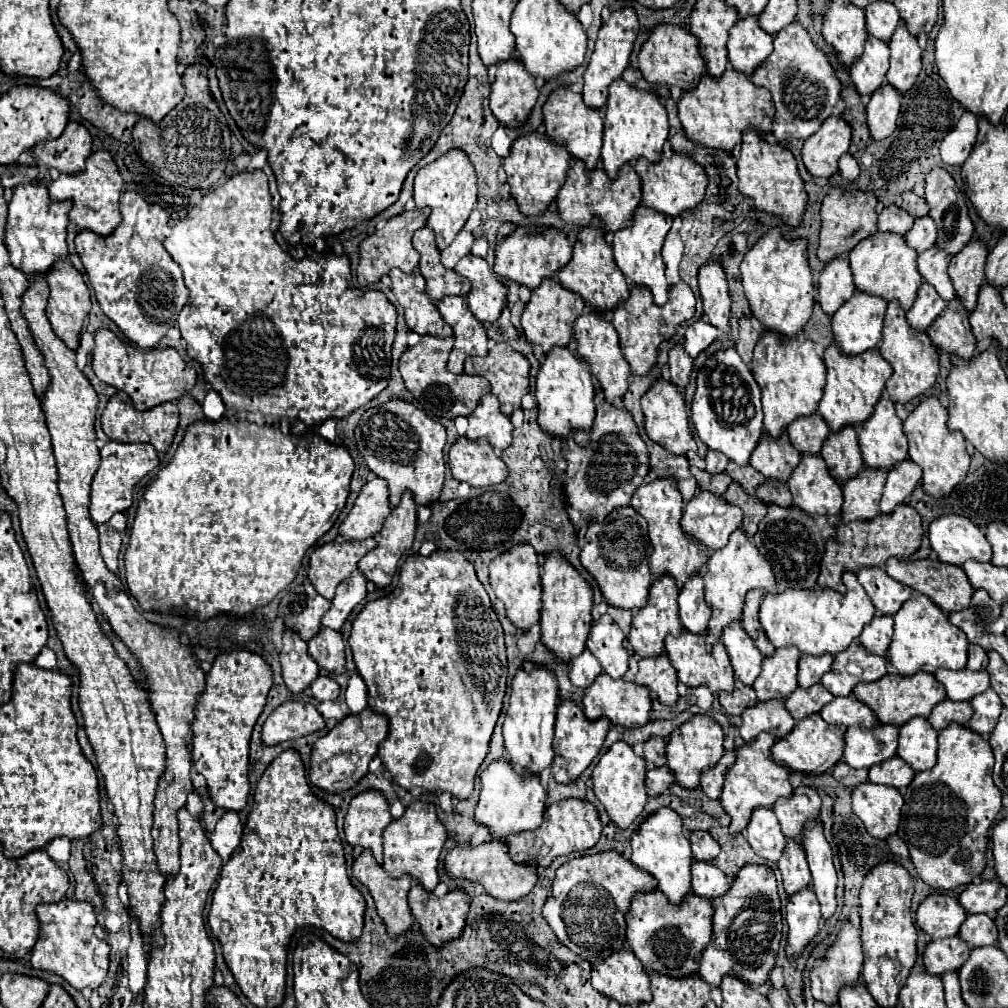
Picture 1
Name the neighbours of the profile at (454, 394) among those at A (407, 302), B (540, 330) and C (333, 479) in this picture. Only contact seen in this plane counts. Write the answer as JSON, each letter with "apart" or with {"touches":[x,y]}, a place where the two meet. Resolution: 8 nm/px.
{"A":{"touches":[437,336]},"B":"apart","C":"apart"}

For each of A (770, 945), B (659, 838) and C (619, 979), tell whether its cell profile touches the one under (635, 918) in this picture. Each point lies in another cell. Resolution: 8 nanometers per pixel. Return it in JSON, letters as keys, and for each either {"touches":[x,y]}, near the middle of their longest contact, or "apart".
{"A":{"touches":[710,939]},"B":{"touches":[669,900]},"C":{"touches":[638,960]}}

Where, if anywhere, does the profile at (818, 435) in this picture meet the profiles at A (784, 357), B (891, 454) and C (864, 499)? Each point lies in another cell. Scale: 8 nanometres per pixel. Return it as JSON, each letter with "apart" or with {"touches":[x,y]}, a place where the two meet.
{"A":{"touches":[797,419]},"B":"apart","C":"apart"}

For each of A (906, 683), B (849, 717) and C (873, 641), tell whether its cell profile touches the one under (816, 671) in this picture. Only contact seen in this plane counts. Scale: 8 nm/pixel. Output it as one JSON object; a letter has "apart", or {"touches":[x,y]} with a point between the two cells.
{"A":"apart","B":"apart","C":"apart"}

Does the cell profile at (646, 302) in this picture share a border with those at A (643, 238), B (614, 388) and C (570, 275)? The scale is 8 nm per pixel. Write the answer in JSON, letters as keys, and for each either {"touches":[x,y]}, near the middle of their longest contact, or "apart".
{"A":{"touches":[651,295]},"B":{"touches":[619,346]},"C":{"touches":[620,303]}}

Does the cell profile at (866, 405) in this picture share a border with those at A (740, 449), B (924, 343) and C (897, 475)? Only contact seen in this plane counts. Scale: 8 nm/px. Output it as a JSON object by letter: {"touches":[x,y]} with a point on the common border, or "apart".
{"A":"apart","B":{"touches":[889,365]},"C":"apart"}

